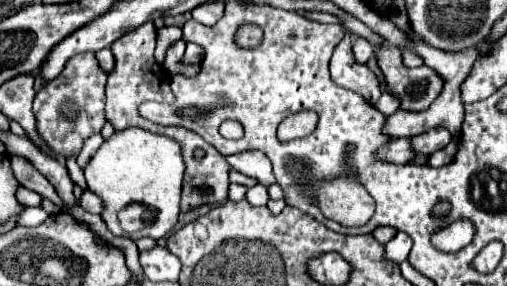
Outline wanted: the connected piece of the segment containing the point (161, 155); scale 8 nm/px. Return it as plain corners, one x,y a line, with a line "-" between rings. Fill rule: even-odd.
126,128
122,132
114,132
112,138
104,140
104,144
98,148
98,152
92,156
92,160
84,168
84,176
88,182
88,190
100,196
106,204
102,218
108,226
108,230
116,236
130,236
132,240
138,240
142,236
150,236
154,240
166,236
178,222
180,214
180,190
184,180
184,158
182,148
174,138
152,134
142,128
-
138,202
150,210
154,210
154,218
150,224
146,224
136,234
126,234
118,224
118,212

